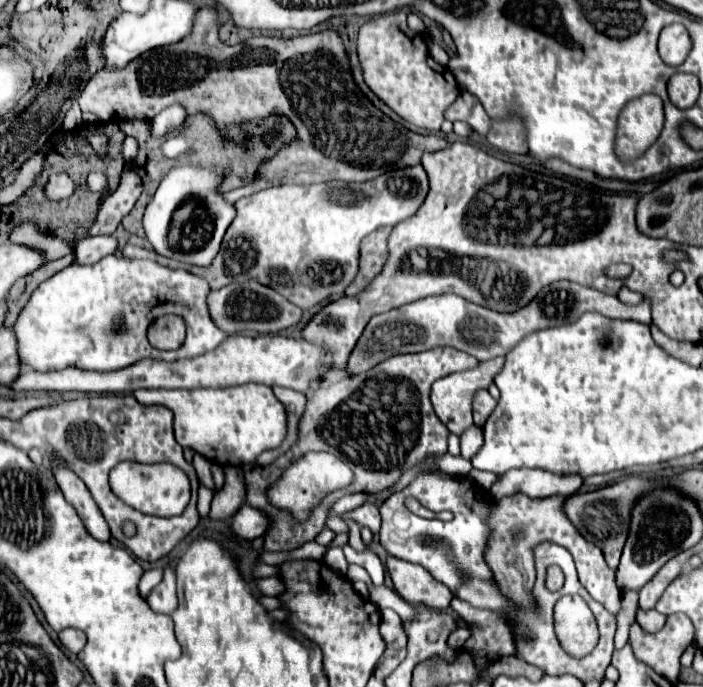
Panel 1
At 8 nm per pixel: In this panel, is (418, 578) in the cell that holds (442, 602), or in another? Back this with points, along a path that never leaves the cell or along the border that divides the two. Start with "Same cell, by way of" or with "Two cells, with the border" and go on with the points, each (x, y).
Same cell, by way of (433, 594)

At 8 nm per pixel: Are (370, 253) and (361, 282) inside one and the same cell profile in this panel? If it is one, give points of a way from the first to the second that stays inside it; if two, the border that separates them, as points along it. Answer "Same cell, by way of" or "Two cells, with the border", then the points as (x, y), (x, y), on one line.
Same cell, by way of (368, 269)

